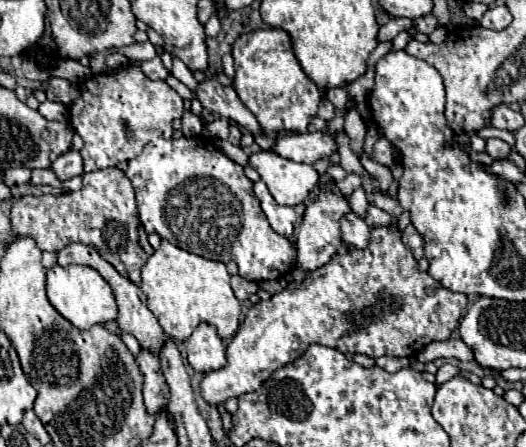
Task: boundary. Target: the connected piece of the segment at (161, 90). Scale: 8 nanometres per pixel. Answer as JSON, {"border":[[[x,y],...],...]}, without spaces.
{"border":[[[130,61],[126,67],[112,73],[98,73],[80,83],[80,95],[68,105],[70,125],[82,137],[84,171],[114,167],[120,161],[130,161],[140,155],[144,145],[154,137],[172,137],[172,121],[184,113],[182,97],[166,83],[152,81],[142,73],[140,61]]]}

